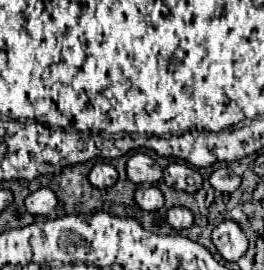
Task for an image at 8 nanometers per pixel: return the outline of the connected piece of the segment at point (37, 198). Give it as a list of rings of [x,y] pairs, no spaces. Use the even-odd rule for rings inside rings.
[[[40,188],[24,200],[24,206],[32,216],[48,216],[56,208],[56,196],[50,188]]]

